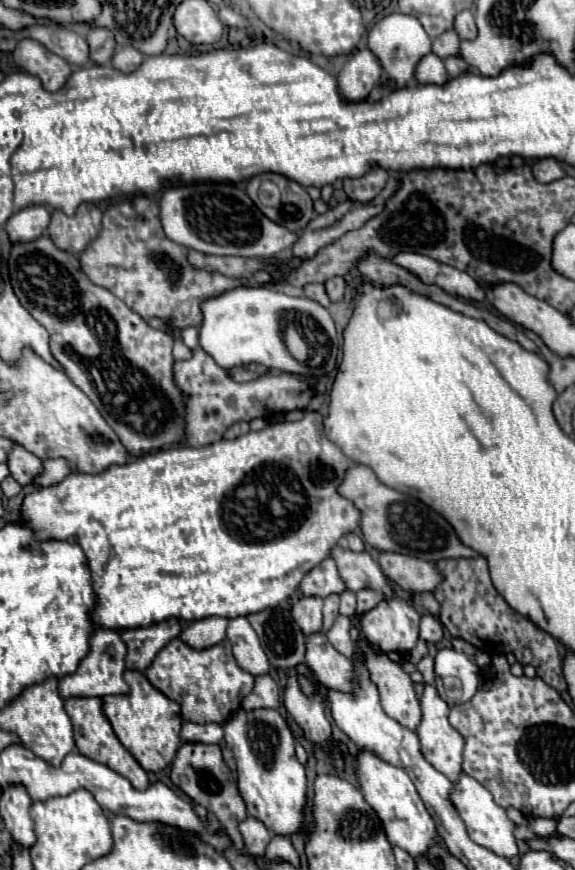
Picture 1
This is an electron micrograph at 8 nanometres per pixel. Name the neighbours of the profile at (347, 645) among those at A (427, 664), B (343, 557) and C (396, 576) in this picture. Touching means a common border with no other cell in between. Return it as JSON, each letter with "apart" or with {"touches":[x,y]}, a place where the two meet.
{"A":"apart","B":"apart","C":"apart"}

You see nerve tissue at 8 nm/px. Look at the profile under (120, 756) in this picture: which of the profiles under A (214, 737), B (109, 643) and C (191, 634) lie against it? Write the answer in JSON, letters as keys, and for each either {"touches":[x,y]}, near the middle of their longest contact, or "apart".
{"A":"apart","B":{"touches":[82,696]},"C":"apart"}

